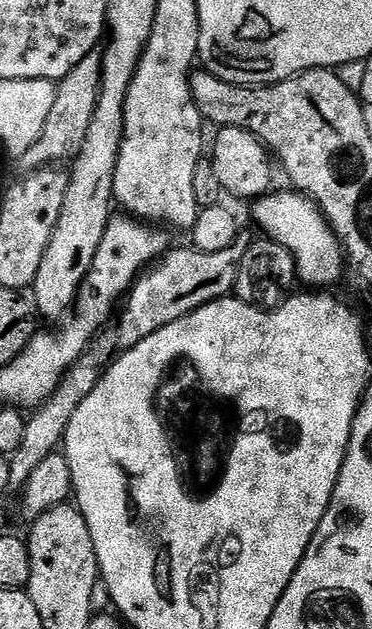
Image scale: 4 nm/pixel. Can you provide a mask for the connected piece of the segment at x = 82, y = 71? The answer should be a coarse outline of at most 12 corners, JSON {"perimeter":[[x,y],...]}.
{"perimeter":[[102,55],[57,83],[43,132],[20,158],[32,172],[72,160],[99,104]]}

